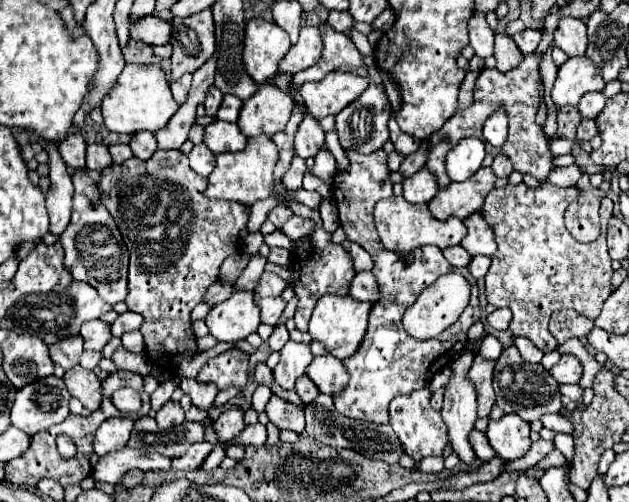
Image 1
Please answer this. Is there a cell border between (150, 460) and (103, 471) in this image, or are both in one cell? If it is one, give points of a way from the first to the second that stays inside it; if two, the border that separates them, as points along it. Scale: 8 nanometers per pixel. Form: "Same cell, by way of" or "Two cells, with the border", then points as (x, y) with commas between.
Same cell, by way of (126, 459)

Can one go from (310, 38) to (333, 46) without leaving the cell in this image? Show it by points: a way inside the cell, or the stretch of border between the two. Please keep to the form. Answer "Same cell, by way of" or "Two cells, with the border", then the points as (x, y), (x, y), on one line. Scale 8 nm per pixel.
Two cells, with the border (291, 75), (307, 70), (320, 61), (324, 43), (318, 27)

